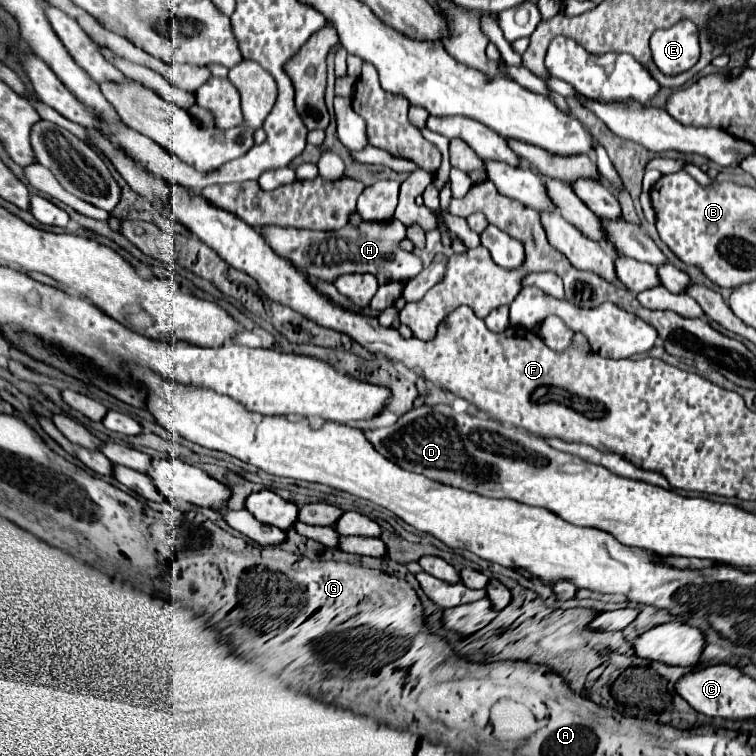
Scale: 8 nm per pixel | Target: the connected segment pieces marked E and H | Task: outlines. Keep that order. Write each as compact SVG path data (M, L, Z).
M683 20L667 30L657 30L651 36L651 54L655 66L667 76L693 68L699 60L697 26Z
M361 222L359 226L347 224L345 228L333 232L316 232L265 225L261 233L268 240L271 248L281 257L288 259L299 268L303 268L309 276L321 278L325 282L333 282L341 274L373 274L379 276L379 284L395 282L395 280L411 280L423 270L423 262L415 252L403 250L399 244L405 240L405 232L393 232L389 222Z

